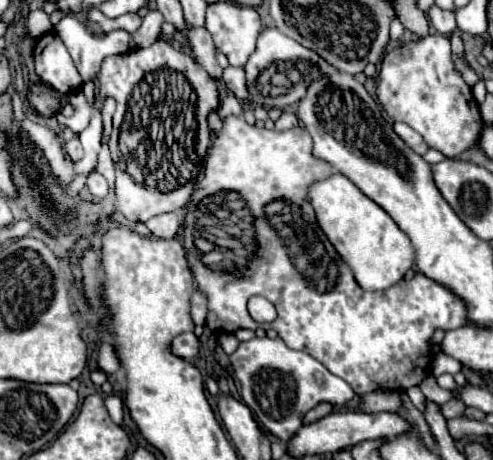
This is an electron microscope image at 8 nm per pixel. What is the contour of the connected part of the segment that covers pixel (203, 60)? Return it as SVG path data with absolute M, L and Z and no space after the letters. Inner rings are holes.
M189 29L187 33L187 47L191 49L191 57L197 59L197 63L211 75L211 77L221 77L223 69L219 67L215 59L215 45L207 29Z

